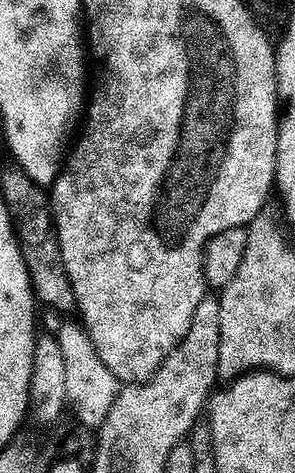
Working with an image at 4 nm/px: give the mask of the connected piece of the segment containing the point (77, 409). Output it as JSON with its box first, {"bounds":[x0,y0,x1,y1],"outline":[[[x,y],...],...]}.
{"bounds":[55,320,120,430],"outline":[[[64,320],[58,333],[55,334],[58,346],[61,349],[65,363],[65,385],[67,394],[67,405],[73,410],[77,420],[90,430],[99,429],[105,422],[106,413],[110,404],[116,399],[120,383],[110,368],[101,362],[97,350],[93,348],[88,333],[77,322]]]}

